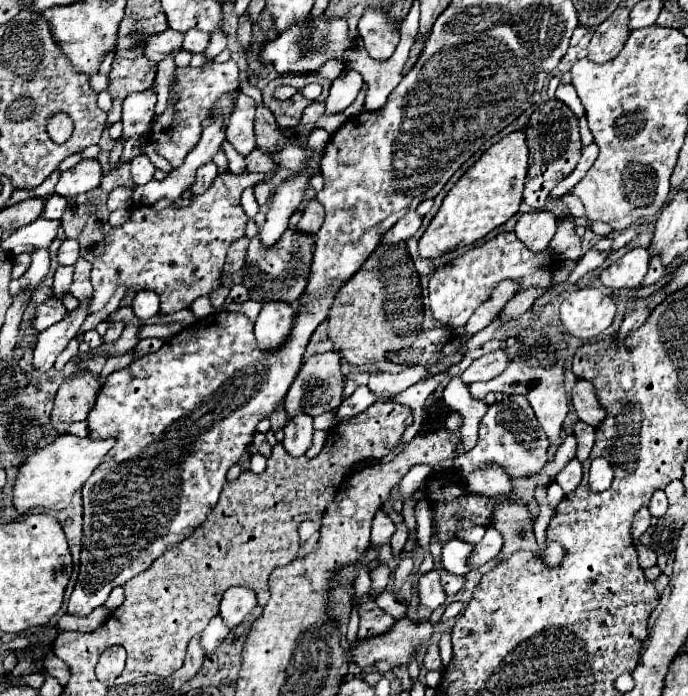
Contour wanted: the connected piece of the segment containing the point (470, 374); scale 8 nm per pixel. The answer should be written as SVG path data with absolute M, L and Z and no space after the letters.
M495 350L489 352L481 358L477 358L463 374L461 380L465 384L473 384L473 382L489 382L493 378L497 378L499 374L505 372L507 364L511 364L511 358L507 356L505 350Z

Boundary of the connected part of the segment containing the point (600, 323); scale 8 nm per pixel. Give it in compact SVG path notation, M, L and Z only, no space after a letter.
M597 288L571 292L561 302L561 324L579 340L595 340L607 332L615 318L615 302Z

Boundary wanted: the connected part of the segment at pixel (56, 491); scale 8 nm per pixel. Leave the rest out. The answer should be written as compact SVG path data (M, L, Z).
M73 434L57 436L55 442L49 446L37 450L27 458L23 468L19 470L19 478L13 488L13 504L15 508L25 514L27 510L35 506L61 510L71 504L73 494L87 482L87 478L93 474L93 470L99 466L103 456L113 448L115 438L107 440L91 440L91 436L79 438Z

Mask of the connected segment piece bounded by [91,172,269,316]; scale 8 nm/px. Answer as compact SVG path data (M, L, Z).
M225 172L215 178L205 194L195 196L189 206L163 208L159 212L151 210L151 206L133 206L131 220L121 228L113 228L105 236L105 252L93 262L91 312L103 310L109 298L121 286L131 292L153 290L161 298L161 316L183 310L191 304L191 300L217 290L221 286L221 270L227 248L245 234L247 214L239 206L241 192L261 180L269 180L269 176L235 176Z

